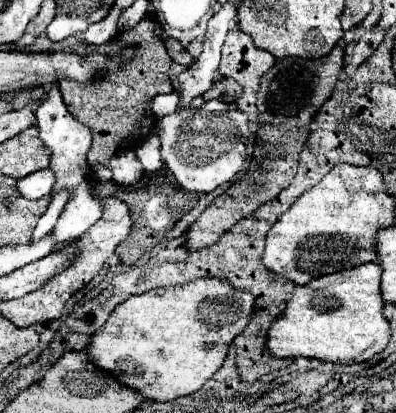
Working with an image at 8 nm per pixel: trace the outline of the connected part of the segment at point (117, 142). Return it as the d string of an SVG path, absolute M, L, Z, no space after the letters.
M142 20L130 32L122 32L112 42L118 46L118 50L128 44L136 44L140 50L130 62L126 62L126 66L122 66L122 70L106 74L106 78L98 78L98 82L90 86L74 80L62 80L58 84L68 110L92 130L92 148L88 152L90 166L108 166L108 160L114 152L122 148L136 148L152 132L156 122L156 116L150 108L152 98L172 92L172 84L166 74L172 58L168 56L164 42L160 38L154 38L152 22Z

